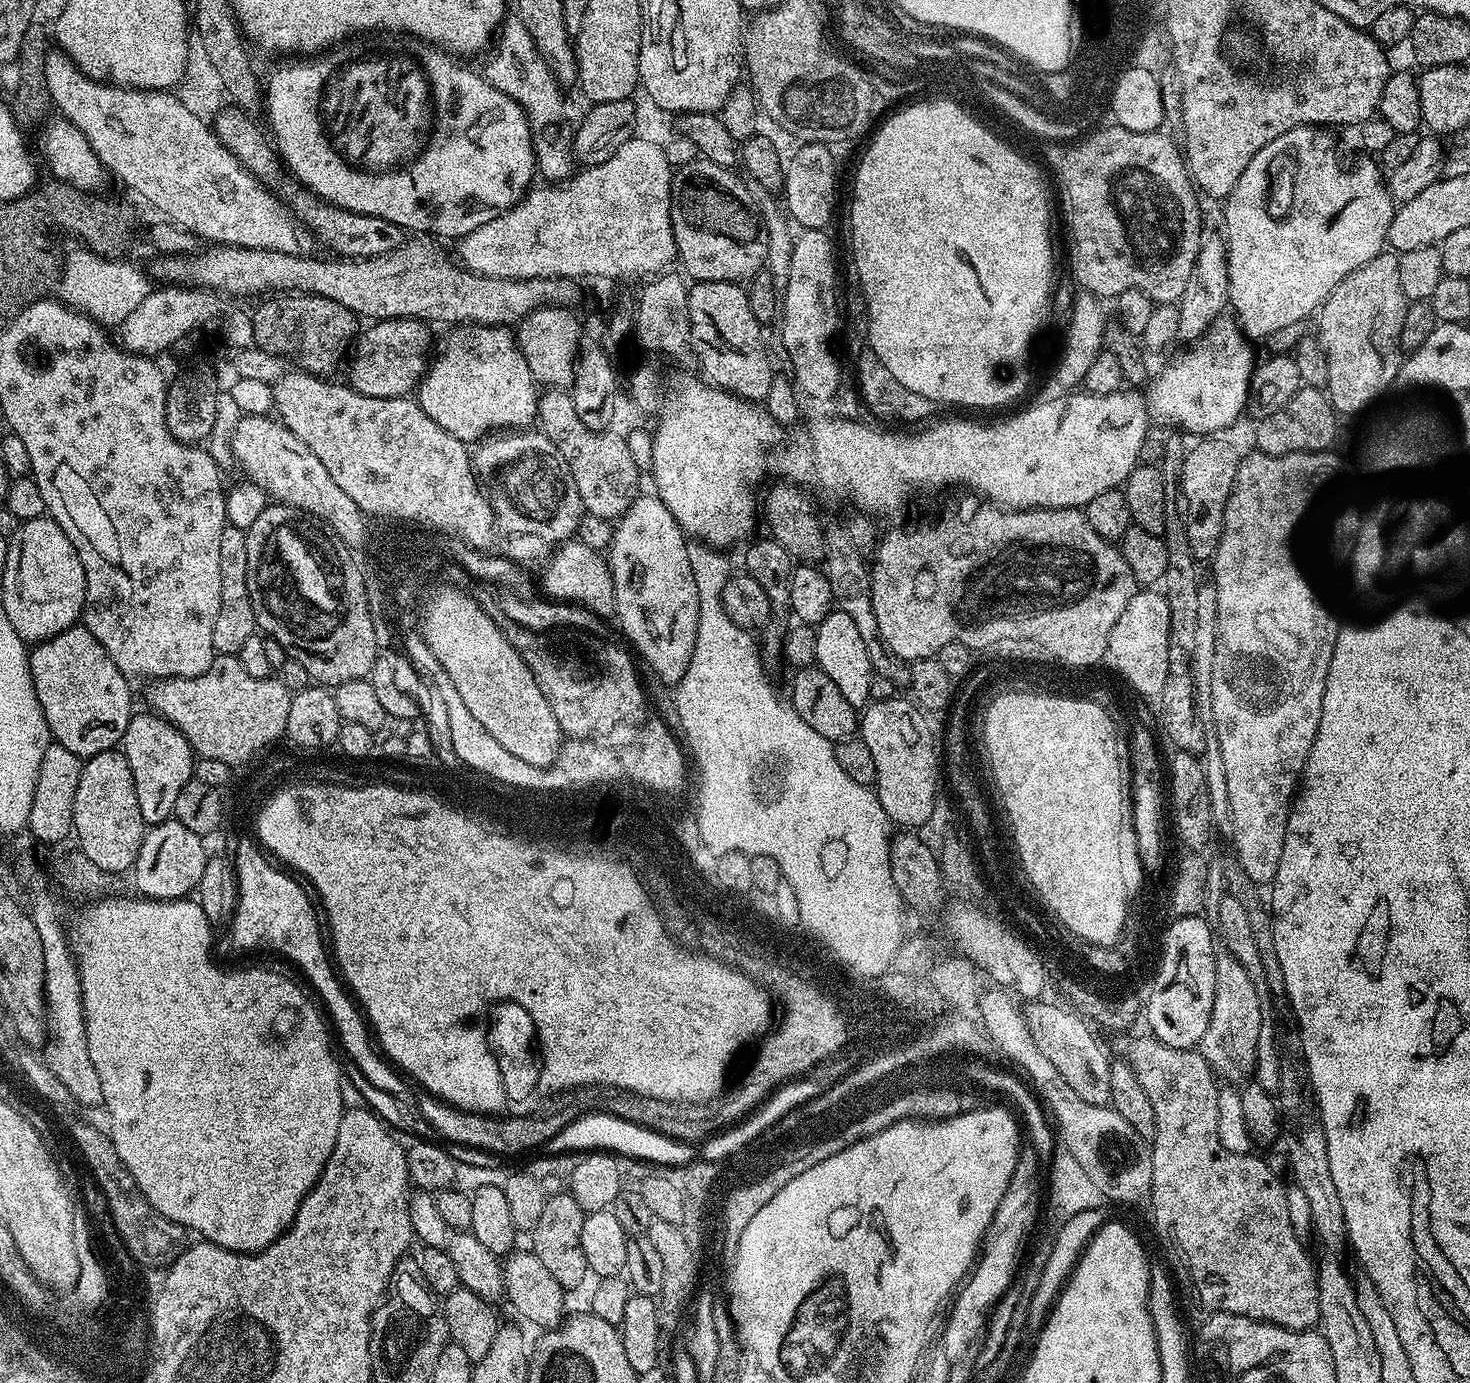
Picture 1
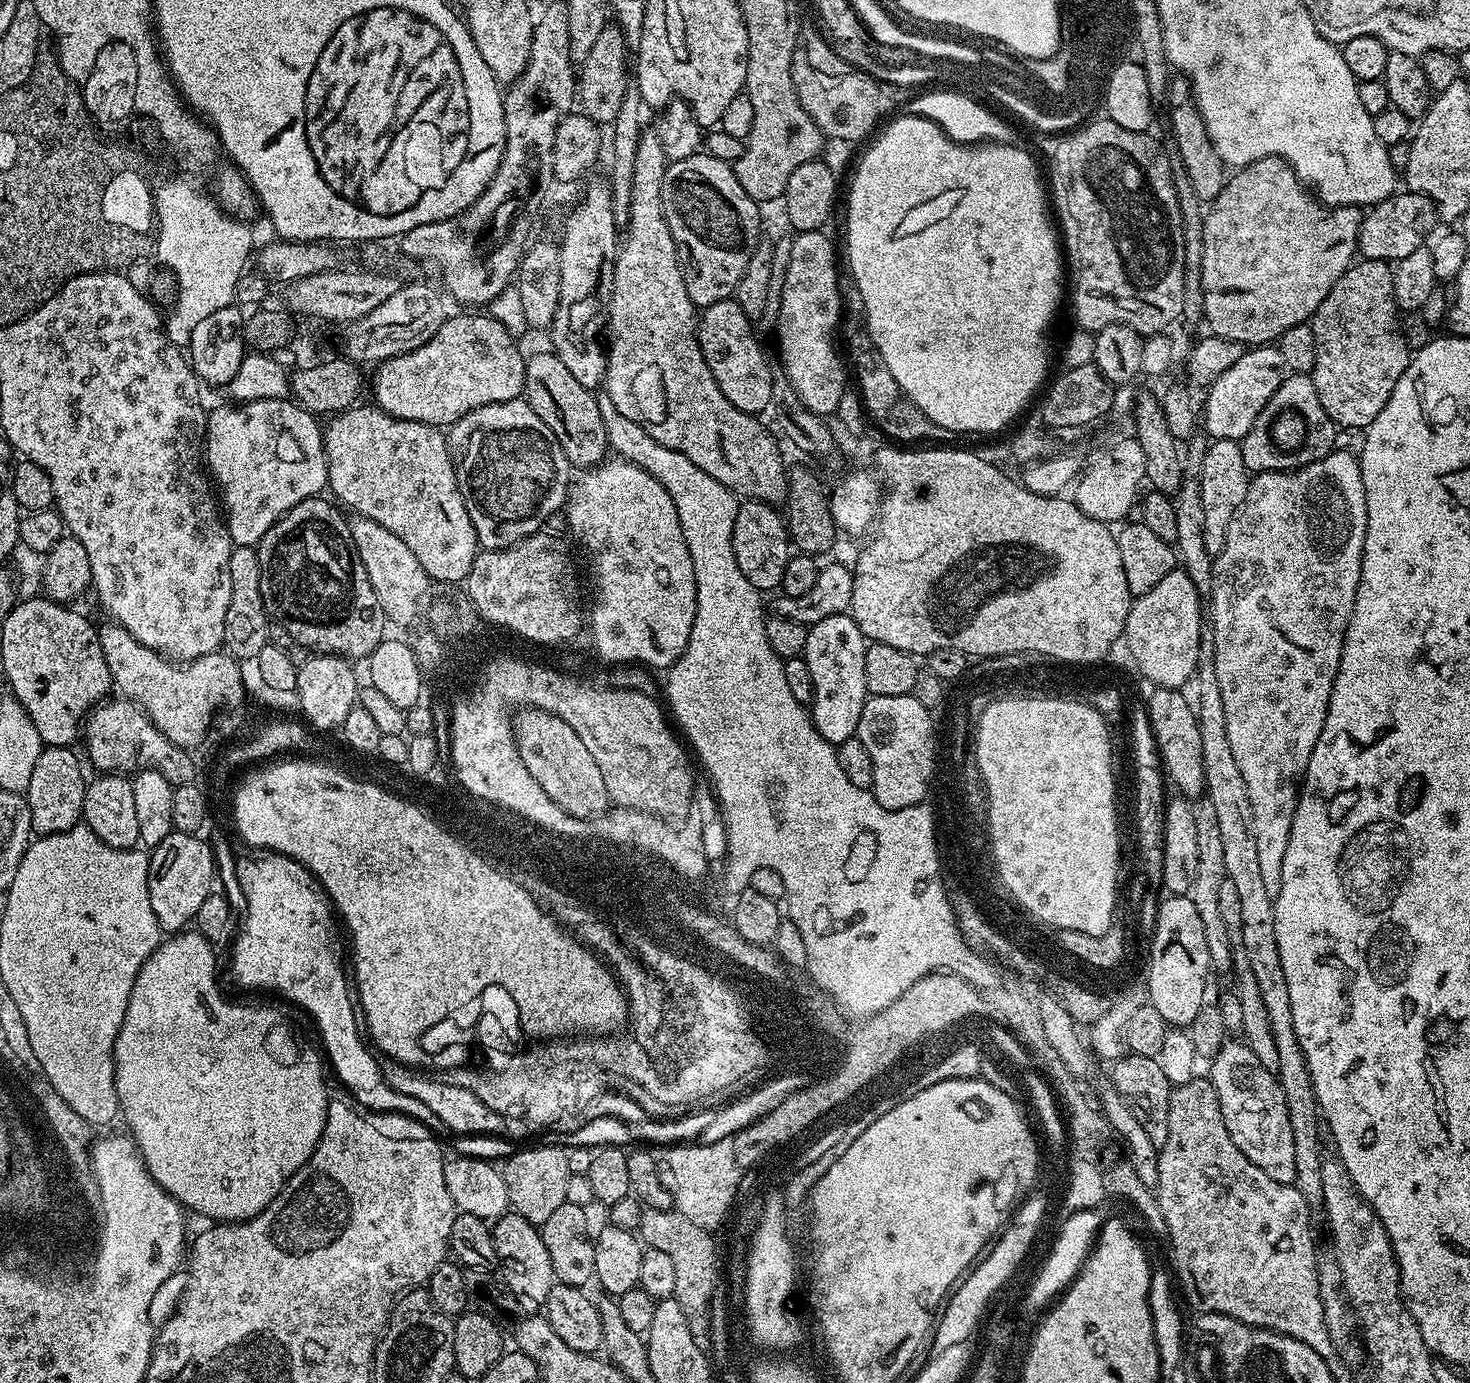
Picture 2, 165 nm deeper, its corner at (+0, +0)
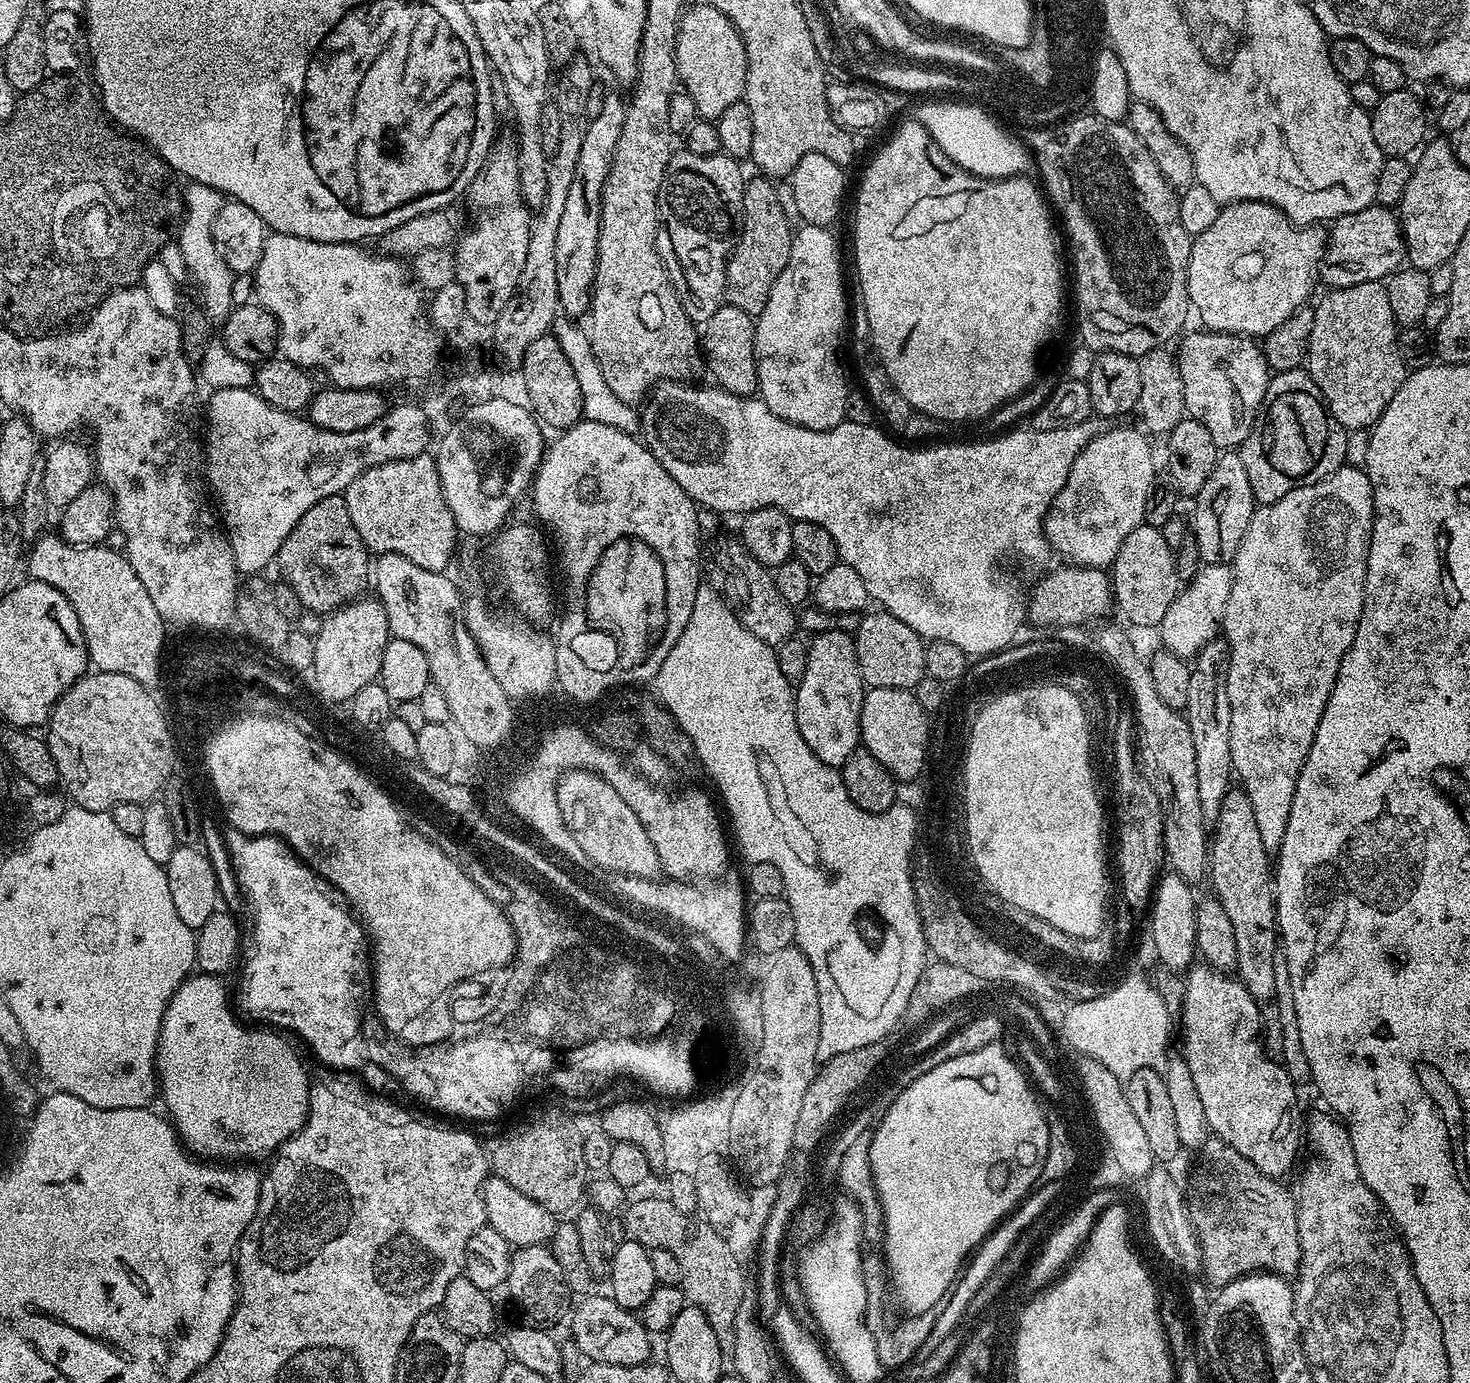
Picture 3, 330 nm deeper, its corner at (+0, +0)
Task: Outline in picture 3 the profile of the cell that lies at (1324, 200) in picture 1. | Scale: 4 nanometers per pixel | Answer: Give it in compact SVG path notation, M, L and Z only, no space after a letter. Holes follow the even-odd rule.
M1235 200L1232 204L1225 204L1221 207L1218 219L1204 231L1198 234L1192 241L1190 250L1190 262L1188 263L1188 299L1191 307L1200 311L1200 320L1205 329L1210 332L1225 332L1235 336L1251 336L1253 338L1263 338L1271 334L1290 314L1294 314L1299 308L1305 307L1309 303L1308 295L1312 292L1312 287L1318 284L1320 265L1324 262L1324 245L1326 243L1325 229L1320 226L1301 226L1292 223L1283 212L1279 212L1272 204L1267 204L1261 200Z

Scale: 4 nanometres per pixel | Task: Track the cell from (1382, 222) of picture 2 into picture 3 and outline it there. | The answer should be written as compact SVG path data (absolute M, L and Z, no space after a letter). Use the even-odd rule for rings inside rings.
M1375 203L1366 210L1358 210L1331 221L1319 279L1323 283L1325 280L1329 289L1358 286L1358 282L1371 280L1383 281L1397 271L1405 260L1404 232L1400 228L1397 213Z

